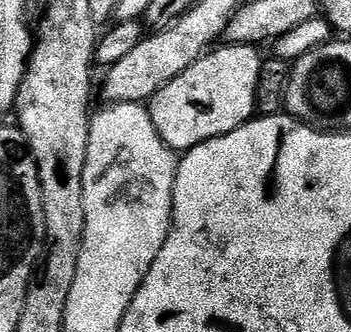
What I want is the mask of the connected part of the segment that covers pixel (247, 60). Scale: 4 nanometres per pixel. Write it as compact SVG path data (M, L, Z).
M222 45L202 56L180 77L168 81L148 101L156 133L176 153L232 133L256 115L256 81L260 81L263 56L258 47Z

